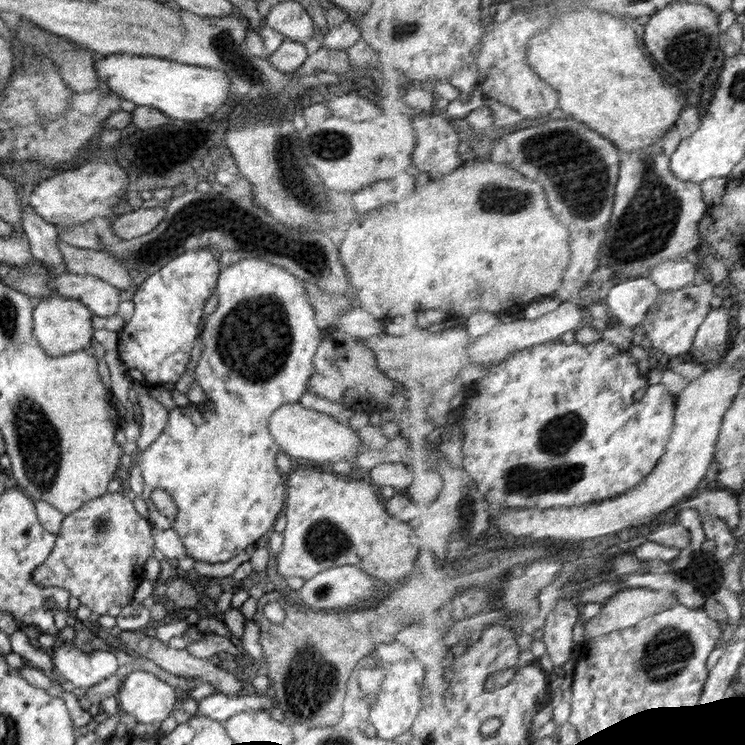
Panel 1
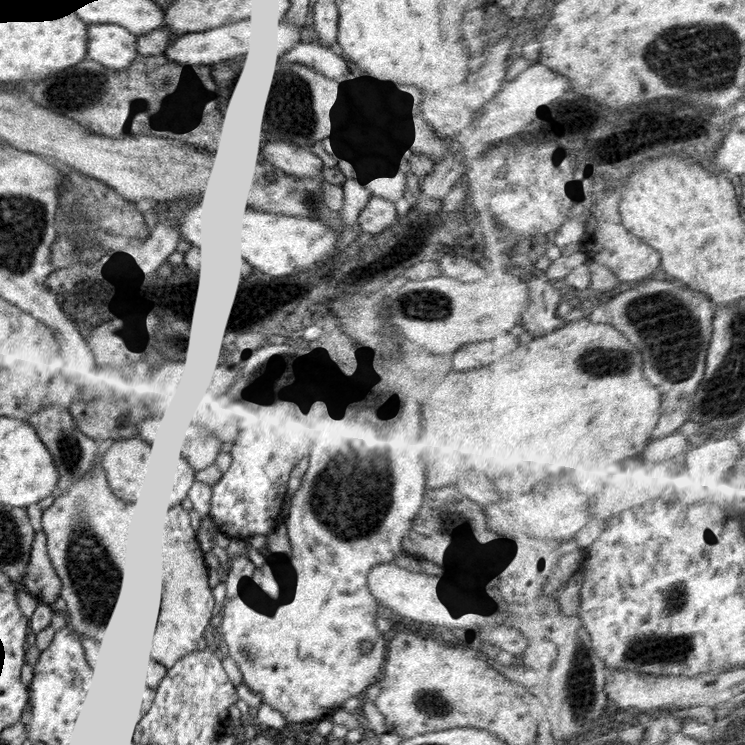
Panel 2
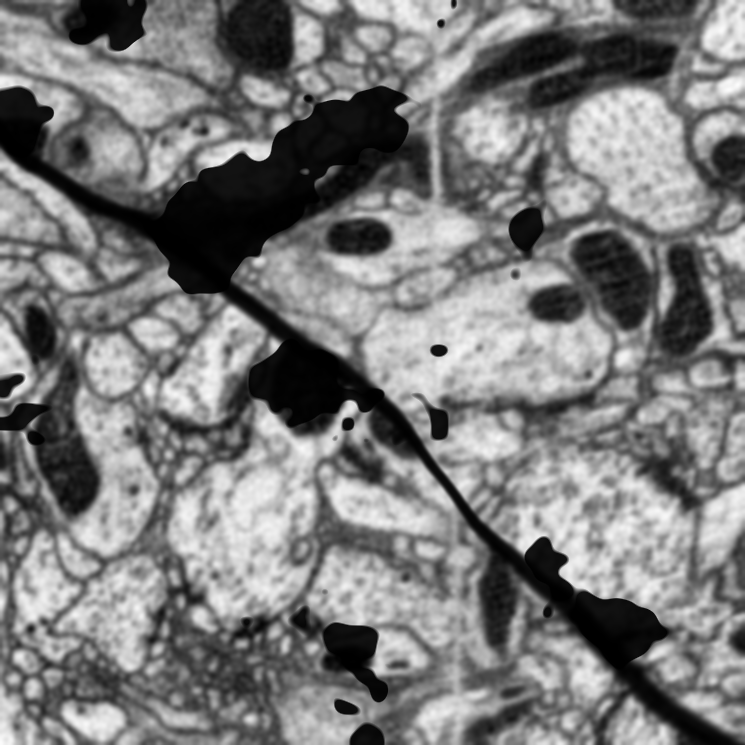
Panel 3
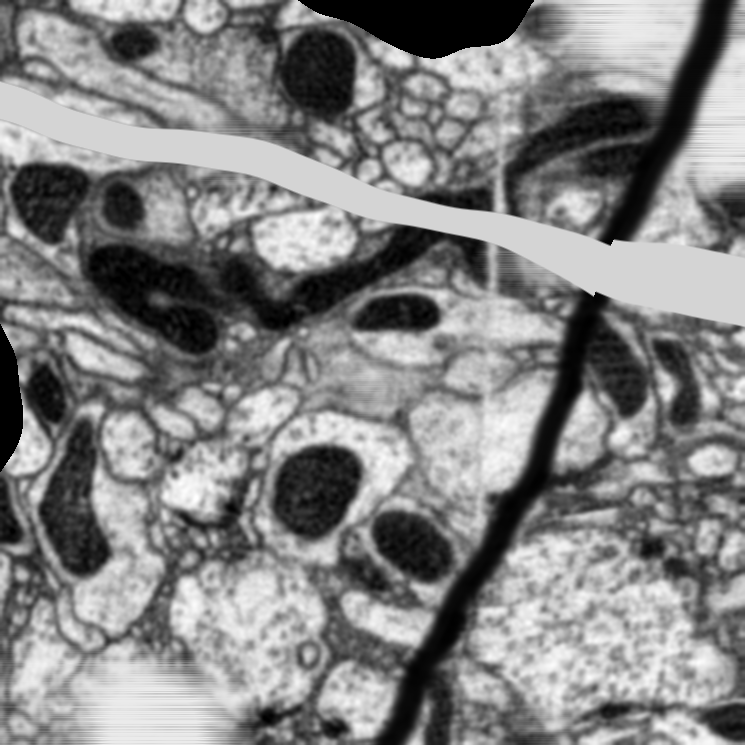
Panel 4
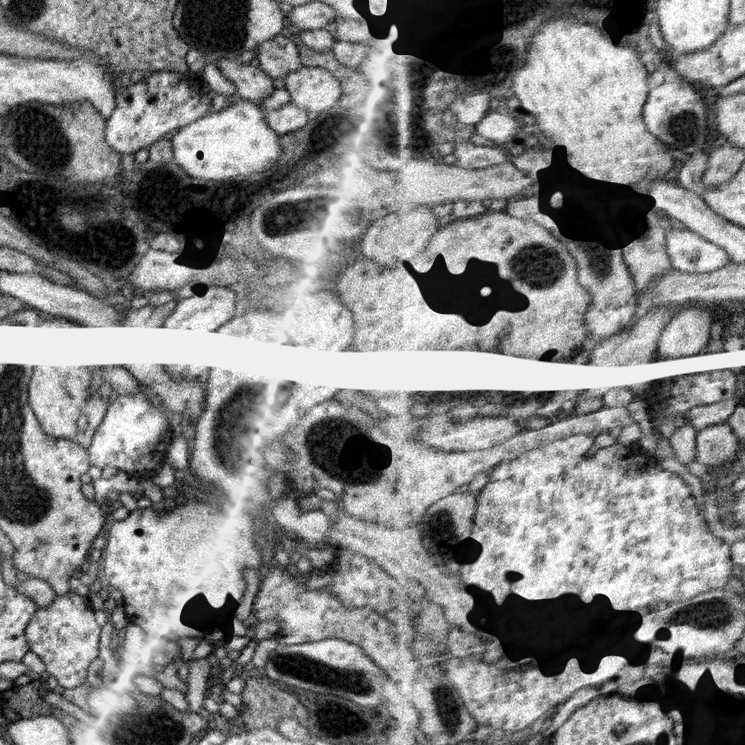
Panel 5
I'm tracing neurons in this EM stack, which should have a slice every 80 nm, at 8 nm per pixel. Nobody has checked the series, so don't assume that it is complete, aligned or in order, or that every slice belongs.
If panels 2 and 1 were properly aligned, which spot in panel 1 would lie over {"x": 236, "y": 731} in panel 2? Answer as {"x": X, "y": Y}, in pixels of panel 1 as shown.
{"x": 151, "y": 576}

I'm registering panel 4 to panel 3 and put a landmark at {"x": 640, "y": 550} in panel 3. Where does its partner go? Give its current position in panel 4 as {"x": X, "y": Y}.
{"x": 629, "y": 626}

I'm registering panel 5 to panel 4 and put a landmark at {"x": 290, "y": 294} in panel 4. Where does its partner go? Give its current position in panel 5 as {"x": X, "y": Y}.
{"x": 210, "y": 202}

